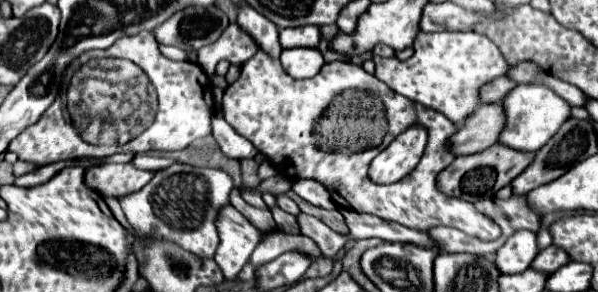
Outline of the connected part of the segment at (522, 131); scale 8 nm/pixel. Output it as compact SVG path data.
M542 83L516 85L506 95L504 109L506 109L506 127L500 135L500 143L518 151L542 149L542 145L546 145L554 137L554 133L558 131L558 125L562 125L562 121L570 117L570 105Z

